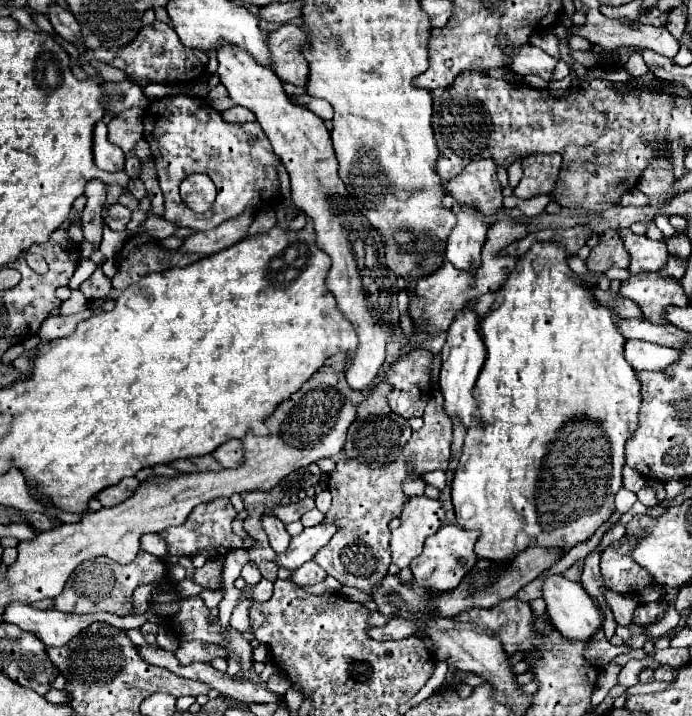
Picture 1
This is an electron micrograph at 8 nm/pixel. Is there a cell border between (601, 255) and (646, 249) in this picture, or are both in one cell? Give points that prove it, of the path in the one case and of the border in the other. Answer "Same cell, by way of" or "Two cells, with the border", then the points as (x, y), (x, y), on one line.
Two cells, with the border (619, 230), (619, 233), (621, 234), (621, 237), (623, 238), (625, 244), (625, 249), (627, 249), (629, 255), (631, 256), (631, 262), (628, 268)

